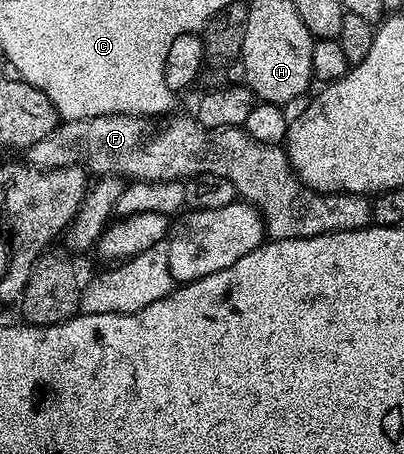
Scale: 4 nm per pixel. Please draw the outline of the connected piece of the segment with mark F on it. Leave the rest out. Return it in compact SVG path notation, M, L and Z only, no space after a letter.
M127 114L96 116L84 120L63 121L44 140L30 147L28 158L43 170L55 170L61 166L83 166L94 176L117 176L135 182L159 182L193 180L199 176L222 178L236 188L238 198L245 200L258 209L262 215L262 225L267 239L311 238L321 234L331 234L341 230L365 230L371 225L369 197L360 194L321 194L319 190L308 188L290 166L290 157L282 146L269 146L252 140L245 129L233 126L223 130L204 128L197 117L174 118L167 126L150 134L147 119L133 118Z

